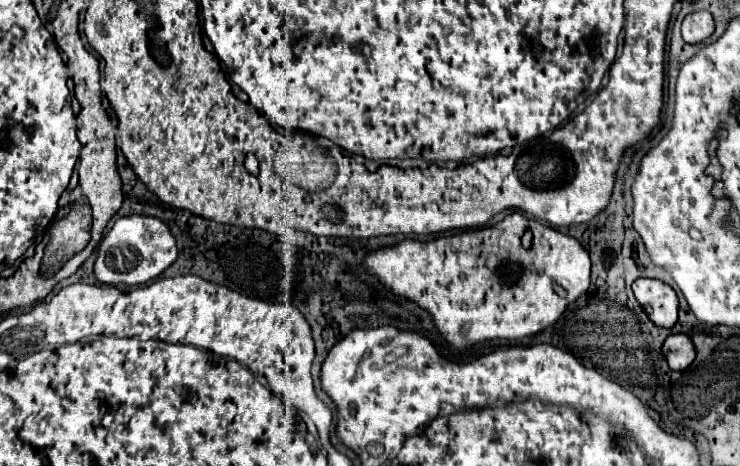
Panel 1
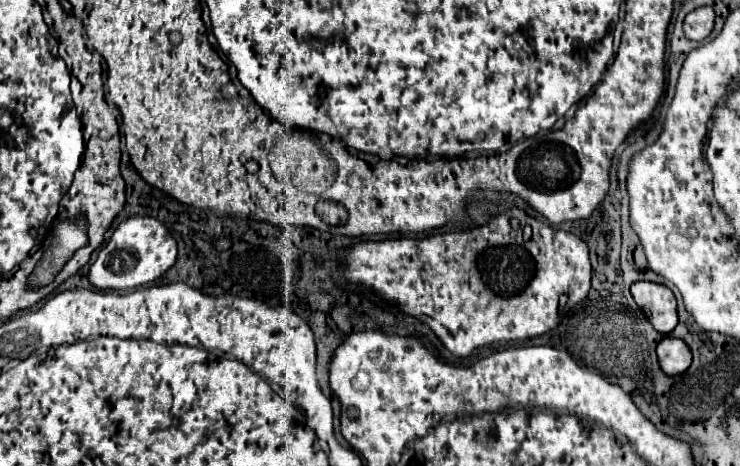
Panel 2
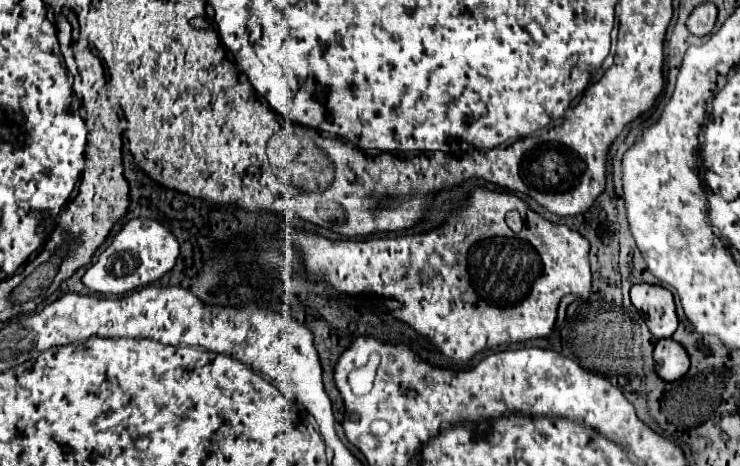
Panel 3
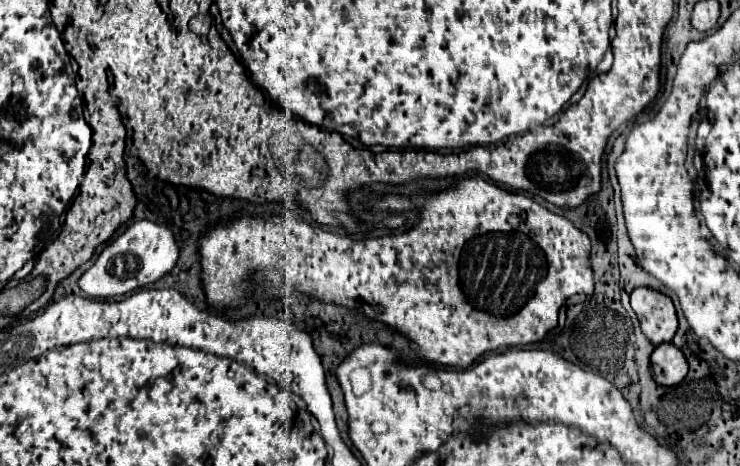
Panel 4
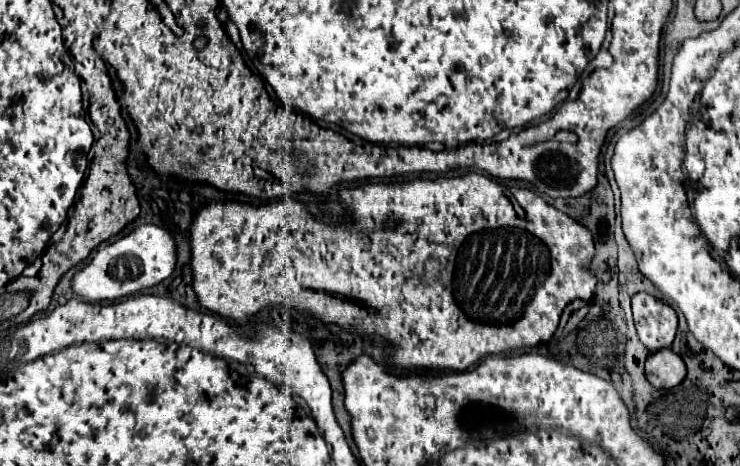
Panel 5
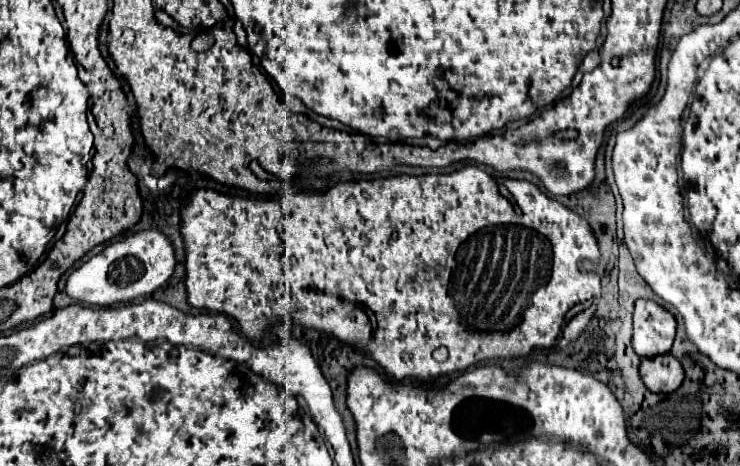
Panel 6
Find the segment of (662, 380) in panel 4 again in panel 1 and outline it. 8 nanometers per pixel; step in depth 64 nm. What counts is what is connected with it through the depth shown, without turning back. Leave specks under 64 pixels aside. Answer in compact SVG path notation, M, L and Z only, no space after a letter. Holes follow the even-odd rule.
M672 334L672 336L668 336L664 340L662 354L664 354L670 370L676 370L676 372L686 370L692 364L694 356L696 356L690 338L684 336L684 334Z

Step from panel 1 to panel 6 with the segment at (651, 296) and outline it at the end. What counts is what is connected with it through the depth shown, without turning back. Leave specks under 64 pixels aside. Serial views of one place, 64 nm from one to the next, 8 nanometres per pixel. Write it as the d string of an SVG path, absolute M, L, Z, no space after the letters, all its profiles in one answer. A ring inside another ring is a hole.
M638 300L634 308L632 348L640 358L668 354L676 334L674 316L652 300Z

